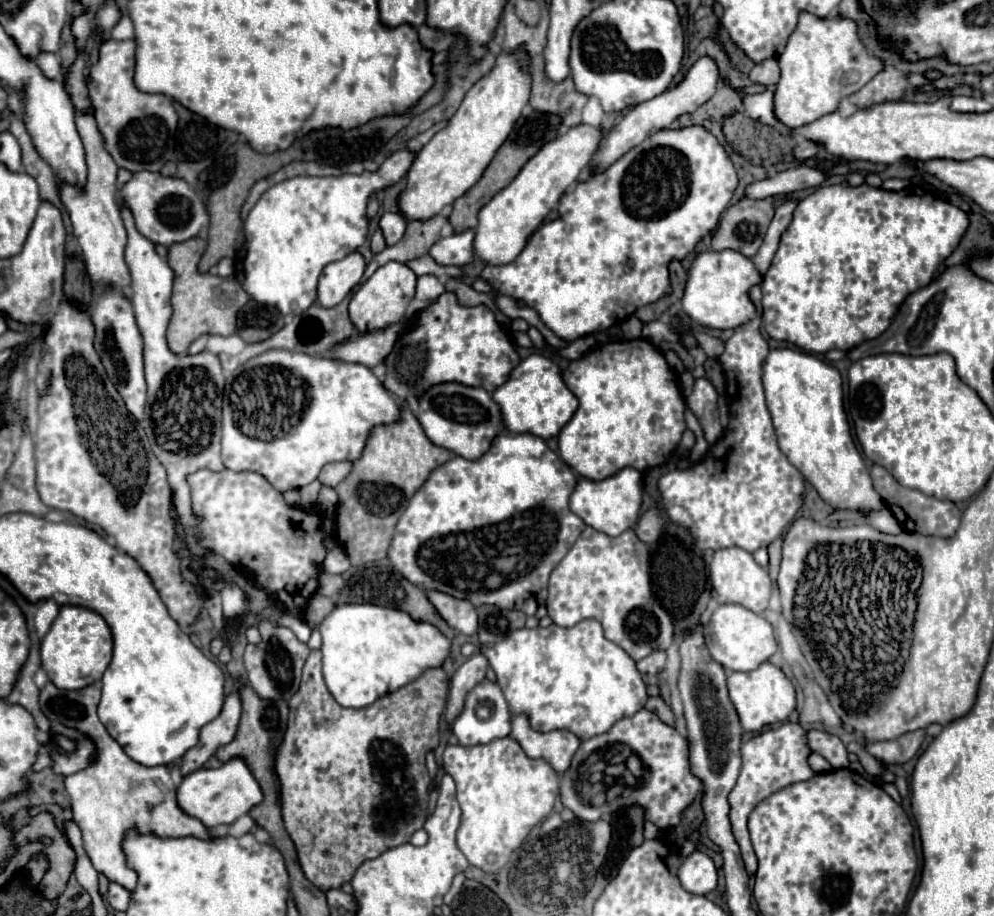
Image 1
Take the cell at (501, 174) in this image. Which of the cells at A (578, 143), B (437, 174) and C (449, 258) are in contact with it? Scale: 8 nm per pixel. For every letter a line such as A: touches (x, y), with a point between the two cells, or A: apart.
A: touches (513, 178)
B: touches (490, 161)
C: touches (464, 230)

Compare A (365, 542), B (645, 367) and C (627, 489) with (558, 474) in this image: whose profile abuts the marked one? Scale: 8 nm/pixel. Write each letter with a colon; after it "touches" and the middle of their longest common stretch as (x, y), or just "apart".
A: touches (411, 498)
B: touches (568, 465)
C: touches (570, 507)

